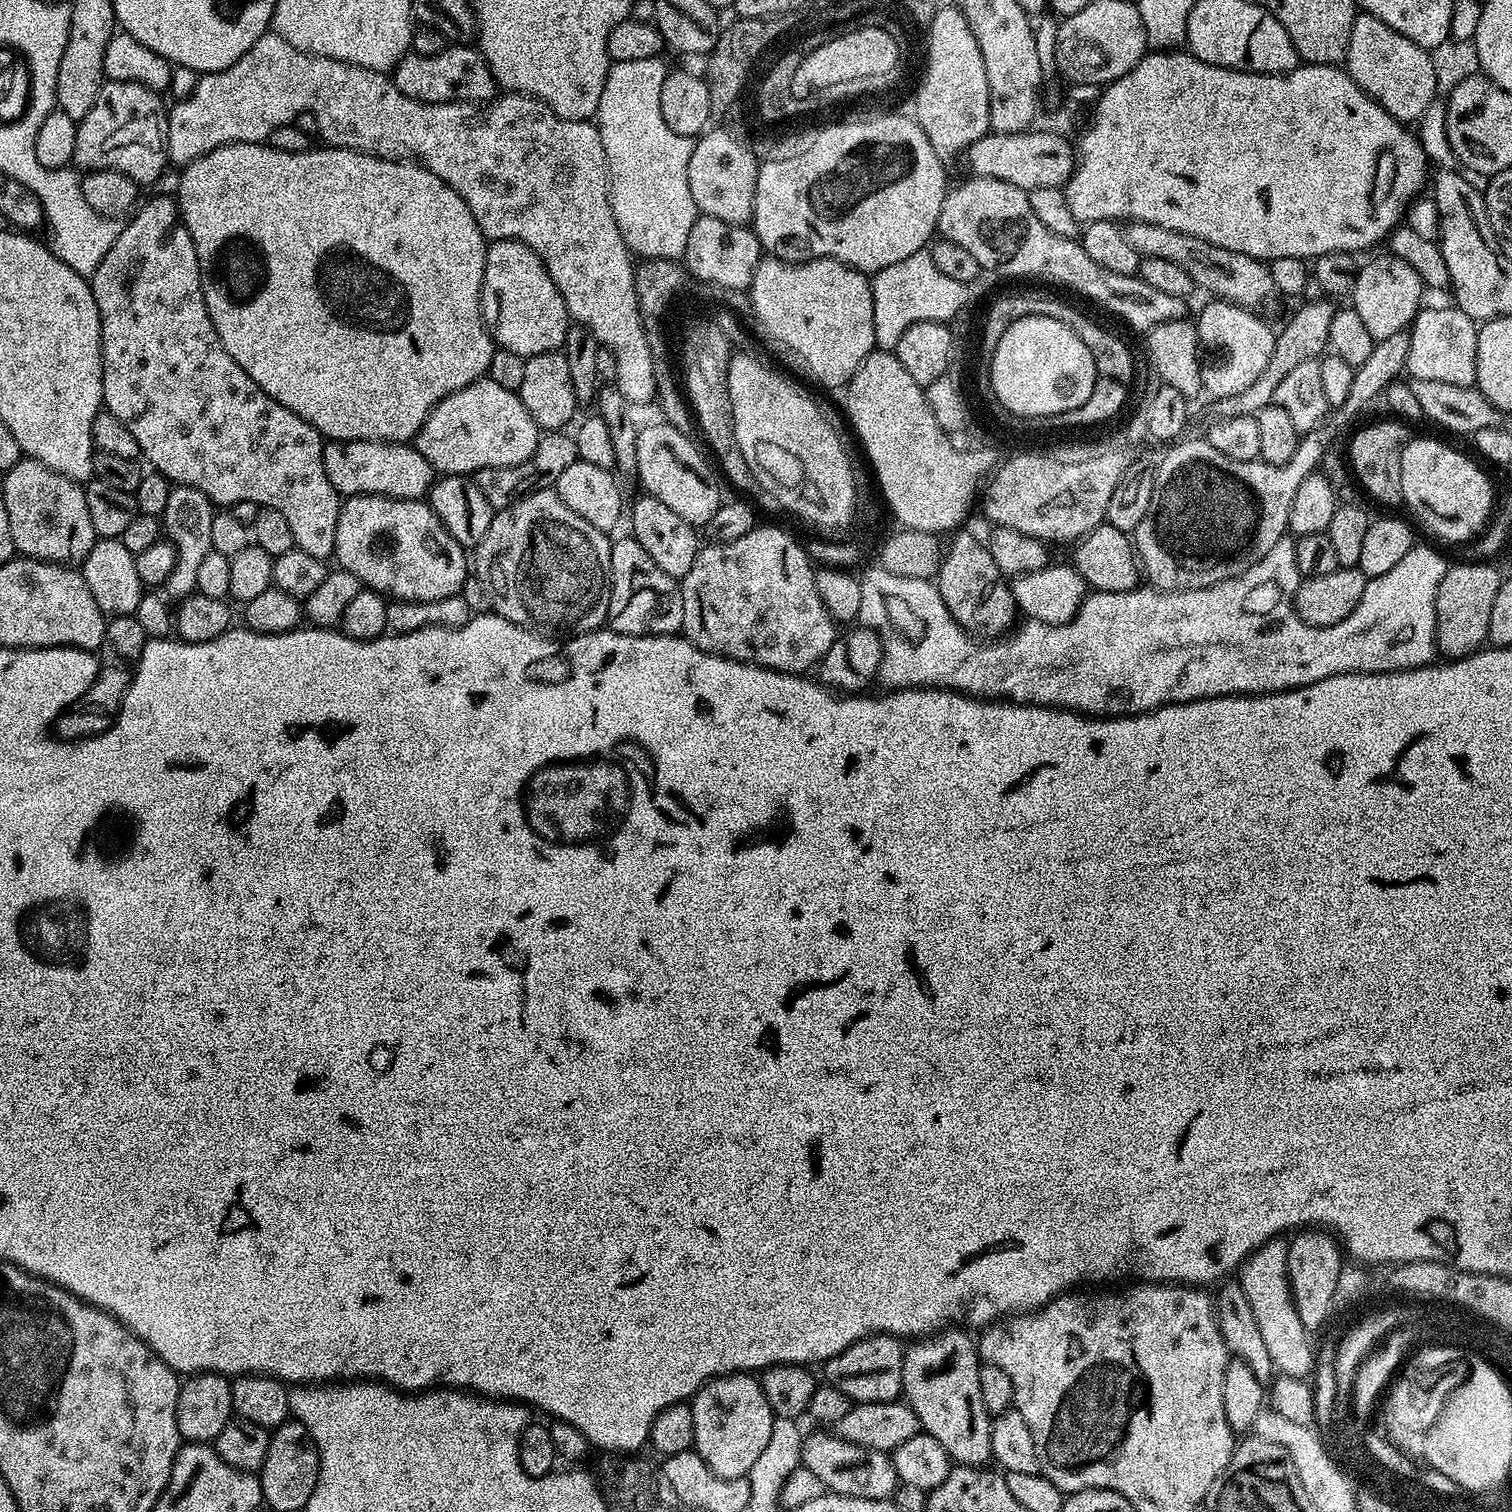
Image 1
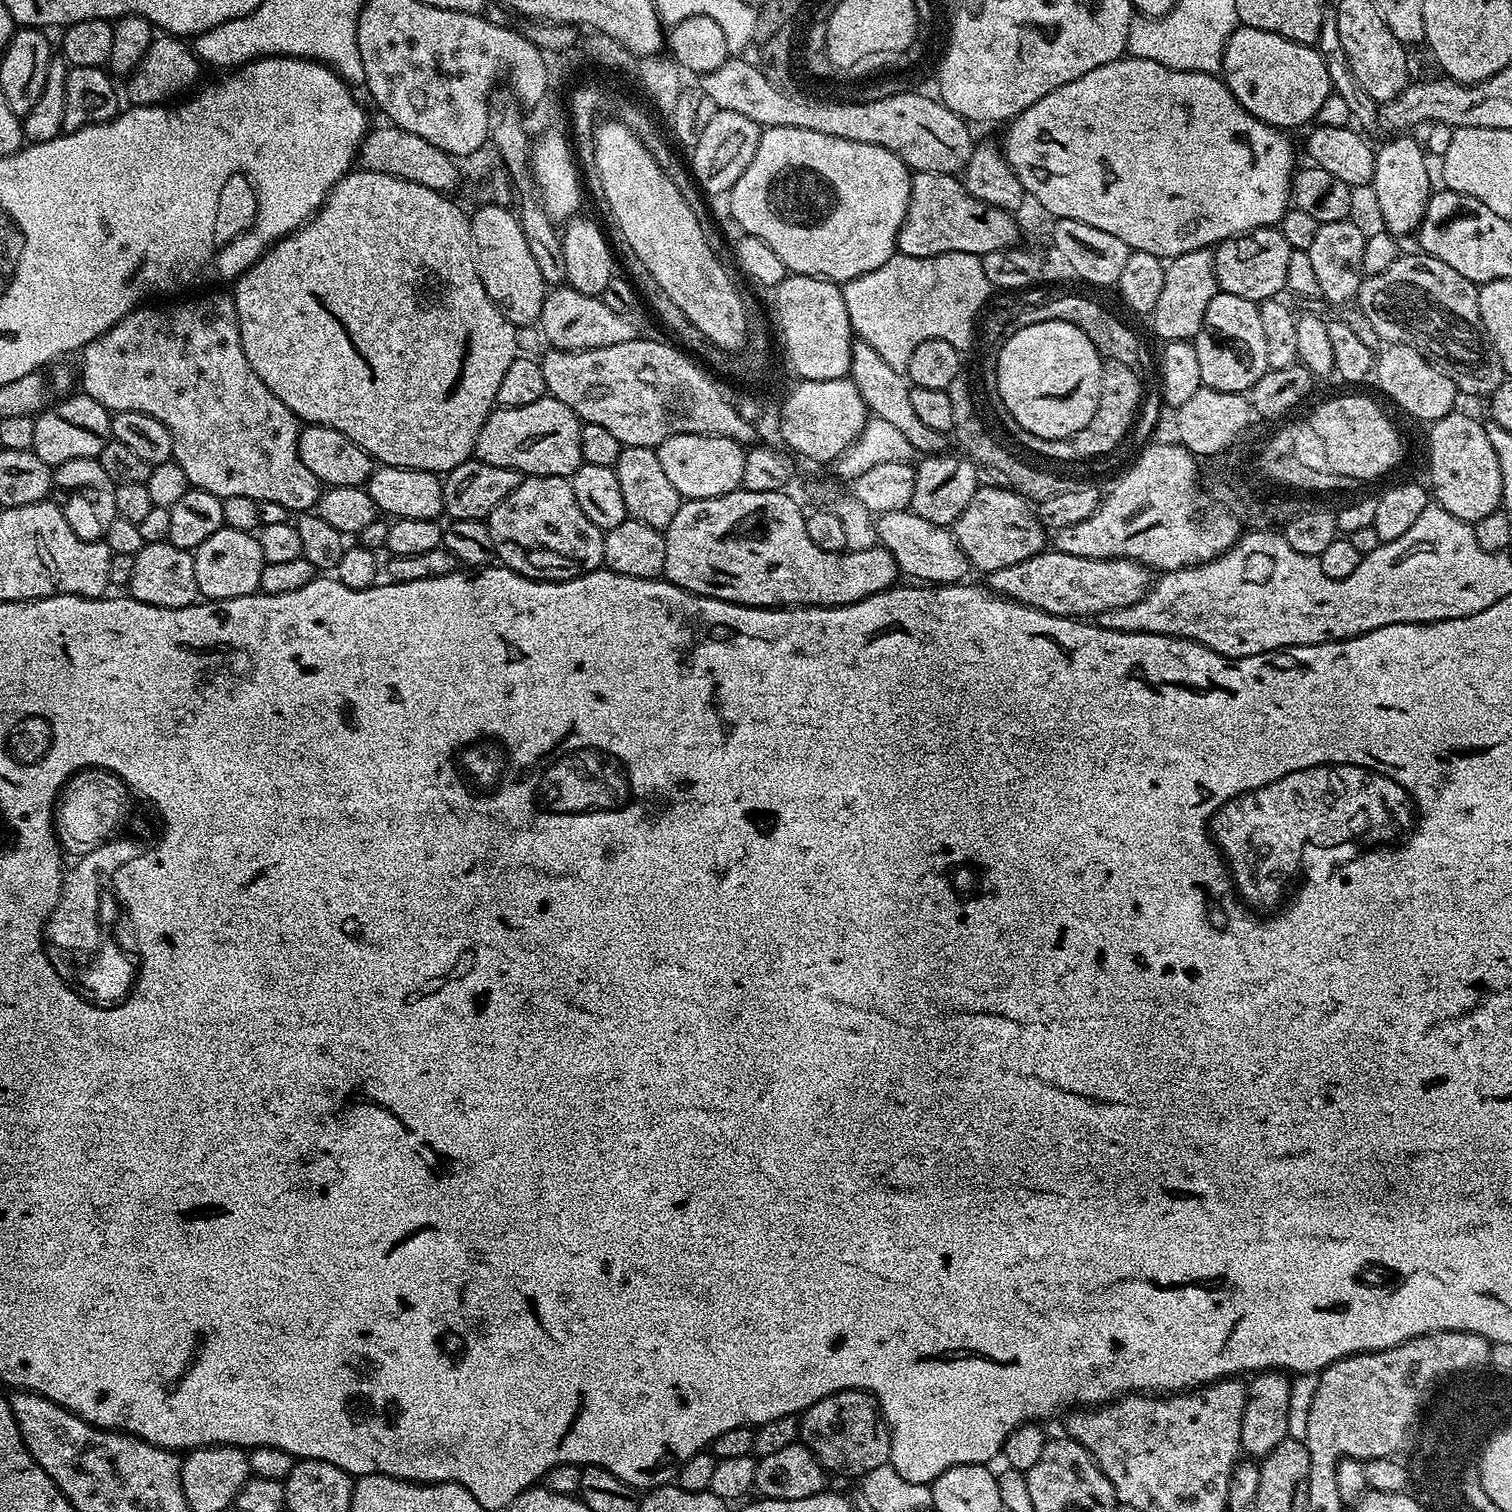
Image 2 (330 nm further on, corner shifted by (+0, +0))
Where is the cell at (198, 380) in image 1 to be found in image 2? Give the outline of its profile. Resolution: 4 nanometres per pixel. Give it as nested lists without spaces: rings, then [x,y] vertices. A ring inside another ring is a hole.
[[[212,292],[209,296],[200,295],[204,294],[193,295],[196,296],[193,300],[177,299],[180,300],[177,304],[164,302],[161,303],[164,304],[161,308],[138,307],[130,314],[126,314],[126,318],[119,320],[110,330],[106,330],[106,334],[90,341],[82,350],[84,365],[81,366],[80,372],[78,368],[78,384],[84,387],[81,388],[83,395],[94,398],[111,413],[138,410],[142,414],[150,414],[154,418],[158,418],[158,422],[162,422],[162,426],[166,426],[170,430],[170,438],[174,438],[172,459],[178,466],[182,466],[182,470],[186,470],[186,478],[193,489],[209,491],[210,494],[221,498],[234,498],[234,494],[242,494],[246,498],[254,498],[258,501],[278,502],[278,506],[286,506],[289,513],[292,514],[315,509],[320,500],[322,485],[318,478],[314,478],[314,474],[310,474],[310,470],[306,470],[306,466],[302,466],[302,458],[298,458],[301,421],[268,389],[266,382],[262,382],[262,378],[258,378],[258,374],[250,366],[250,362],[242,350],[240,323],[236,320],[235,299],[231,295],[223,296],[220,292]]]

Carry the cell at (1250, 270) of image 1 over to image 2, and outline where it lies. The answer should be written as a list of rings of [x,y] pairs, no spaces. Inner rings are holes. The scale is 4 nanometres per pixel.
[[[1402,254],[1390,266],[1386,266],[1386,270],[1382,270],[1382,274],[1374,274],[1360,281],[1360,295],[1358,297],[1358,310],[1370,322],[1370,326],[1374,326],[1374,330],[1380,336],[1381,341],[1388,344],[1405,344],[1411,348],[1419,348],[1429,360],[1435,362],[1441,372],[1448,373],[1448,377],[1456,383],[1457,393],[1468,396],[1484,396],[1491,397],[1494,390],[1498,390],[1498,386],[1504,379],[1506,373],[1502,366],[1502,358],[1498,358],[1498,350],[1492,345],[1492,338],[1488,334],[1488,328],[1482,322],[1482,314],[1478,306],[1478,298],[1480,297],[1477,285],[1470,282],[1470,278],[1462,278],[1462,274],[1458,274],[1458,270],[1454,270],[1450,266],[1446,266],[1446,262],[1438,262],[1438,258],[1433,256],[1425,256],[1423,254],[1415,254],[1416,256],[1408,256]]]

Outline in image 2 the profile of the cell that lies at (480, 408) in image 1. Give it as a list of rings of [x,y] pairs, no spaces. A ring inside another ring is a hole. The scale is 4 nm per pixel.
[[[550,395],[530,402],[530,406],[521,408],[497,407],[486,418],[482,430],[476,439],[475,459],[490,462],[490,466],[510,466],[525,476],[562,476],[571,478],[574,470],[582,463],[582,438],[580,430],[582,421],[575,410],[558,402]]]

